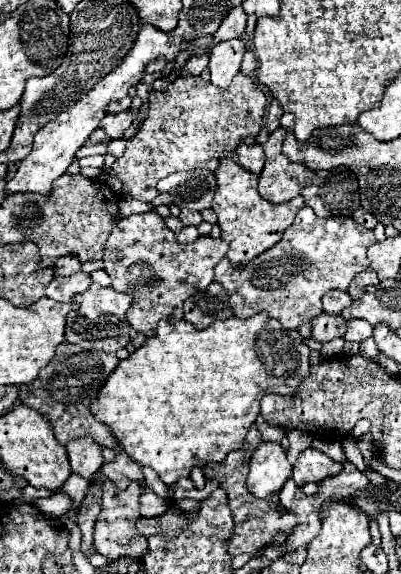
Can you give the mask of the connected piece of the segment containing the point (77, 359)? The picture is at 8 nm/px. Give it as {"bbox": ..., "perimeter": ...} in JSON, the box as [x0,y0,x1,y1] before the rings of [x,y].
{"bbox":[18,342,118,450],"perimeter":[[[62,342],[56,346],[54,358],[48,362],[46,368],[40,370],[38,378],[30,386],[20,386],[18,400],[24,406],[34,408],[42,414],[44,420],[50,422],[56,440],[66,446],[74,438],[90,436],[94,442],[118,450],[118,444],[112,438],[112,432],[106,424],[98,424],[98,420],[90,412],[90,398],[98,392],[102,382],[110,376],[110,372],[118,366],[118,356],[108,352],[96,350],[82,350],[70,342]]]}

